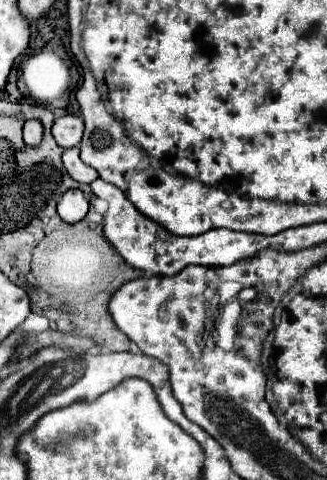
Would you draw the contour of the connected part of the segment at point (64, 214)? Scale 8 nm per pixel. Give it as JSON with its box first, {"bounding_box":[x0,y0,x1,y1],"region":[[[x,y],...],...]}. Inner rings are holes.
{"bounding_box":[57,190,89,224],"region":[[[67,190],[57,204],[57,212],[59,212],[61,220],[65,220],[69,224],[81,222],[87,216],[87,210],[89,210],[89,202],[87,202],[83,190]]]}

